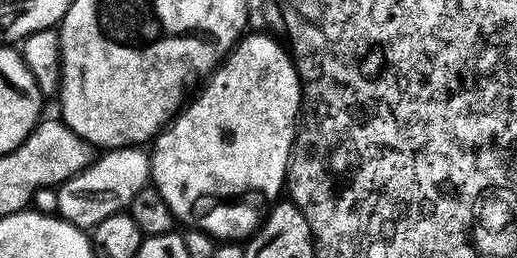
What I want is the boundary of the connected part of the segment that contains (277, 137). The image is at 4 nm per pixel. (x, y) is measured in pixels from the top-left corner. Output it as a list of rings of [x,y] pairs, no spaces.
[[[250,32],[242,36],[200,86],[198,97],[194,96],[152,142],[149,153],[152,188],[163,195],[182,226],[201,229],[221,241],[240,242],[257,232],[265,214],[282,196],[303,102],[297,66],[290,50],[277,41],[280,40],[268,33]]]

